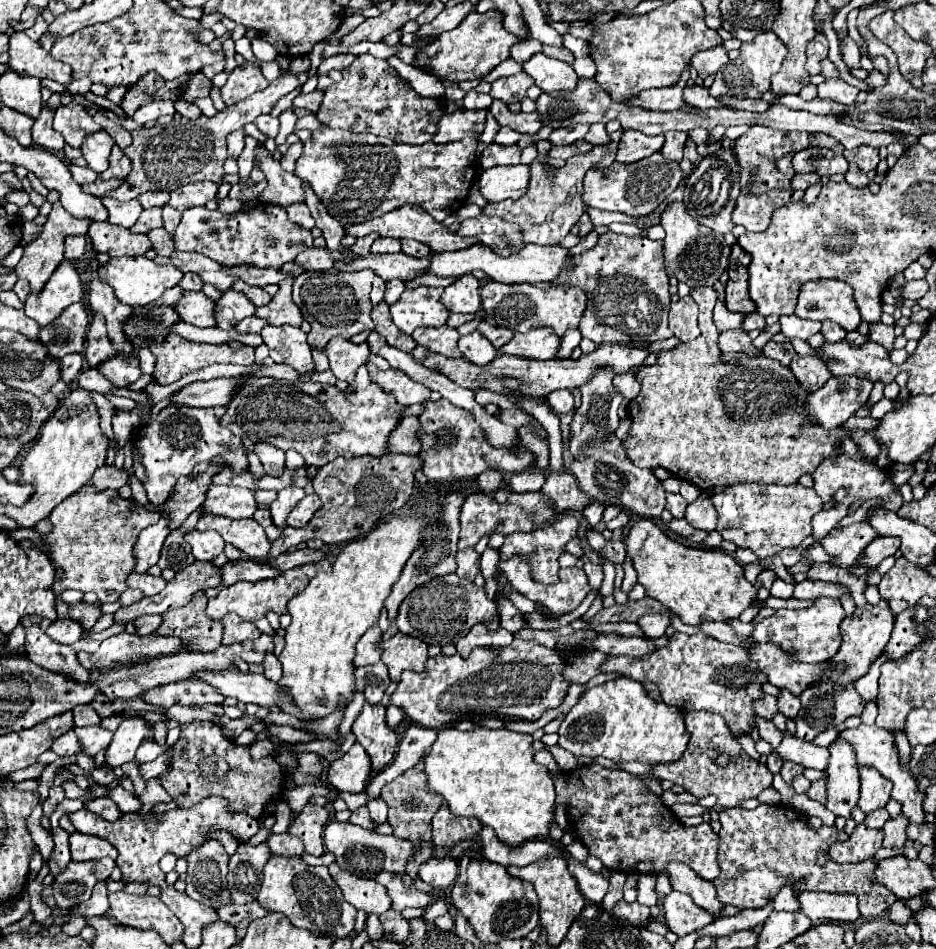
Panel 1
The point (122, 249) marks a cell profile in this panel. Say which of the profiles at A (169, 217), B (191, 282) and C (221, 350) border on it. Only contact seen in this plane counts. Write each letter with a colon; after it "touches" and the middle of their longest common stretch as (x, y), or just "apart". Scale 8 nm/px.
A: apart
B: apart
C: apart

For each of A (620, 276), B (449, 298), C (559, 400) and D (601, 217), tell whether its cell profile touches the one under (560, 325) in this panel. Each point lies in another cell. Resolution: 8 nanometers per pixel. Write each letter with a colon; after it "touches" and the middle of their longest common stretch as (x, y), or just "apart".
A: touches (585, 296)
B: touches (480, 296)
C: apart
D: apart

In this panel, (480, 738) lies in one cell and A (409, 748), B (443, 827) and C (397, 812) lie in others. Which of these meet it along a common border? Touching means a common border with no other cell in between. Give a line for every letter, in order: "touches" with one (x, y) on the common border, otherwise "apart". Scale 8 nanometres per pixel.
A: touches (435, 739)
B: touches (463, 815)
C: touches (426, 784)

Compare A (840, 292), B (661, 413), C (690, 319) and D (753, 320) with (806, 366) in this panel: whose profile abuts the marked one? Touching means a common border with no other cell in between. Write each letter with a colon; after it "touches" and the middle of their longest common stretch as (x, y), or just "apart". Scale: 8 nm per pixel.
A: apart
B: touches (798, 380)
C: apart
D: apart

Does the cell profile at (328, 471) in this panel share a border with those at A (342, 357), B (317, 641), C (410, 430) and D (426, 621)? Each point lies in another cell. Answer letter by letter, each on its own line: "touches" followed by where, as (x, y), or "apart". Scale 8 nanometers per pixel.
A: apart
B: touches (371, 529)
C: touches (402, 453)
D: apart

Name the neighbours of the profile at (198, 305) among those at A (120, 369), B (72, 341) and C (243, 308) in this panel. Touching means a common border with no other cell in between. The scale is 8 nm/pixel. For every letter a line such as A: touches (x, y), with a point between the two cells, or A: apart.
A: apart
B: apart
C: touches (213, 313)

